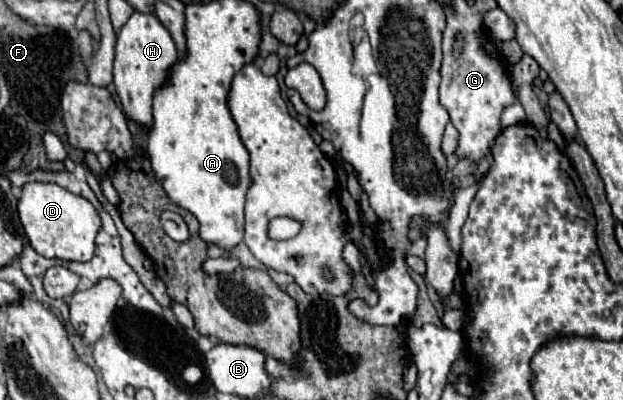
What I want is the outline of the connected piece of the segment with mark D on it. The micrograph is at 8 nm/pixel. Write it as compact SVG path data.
M26 183L18 201L18 213L30 245L40 255L58 257L62 261L90 261L94 257L94 239L102 223L94 205L84 197L54 183Z

